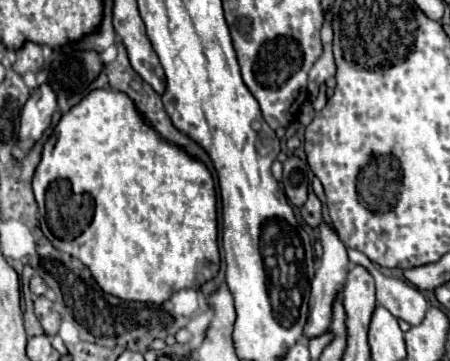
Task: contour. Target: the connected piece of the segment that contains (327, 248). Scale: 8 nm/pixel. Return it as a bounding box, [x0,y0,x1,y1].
[304,223,350,339]

